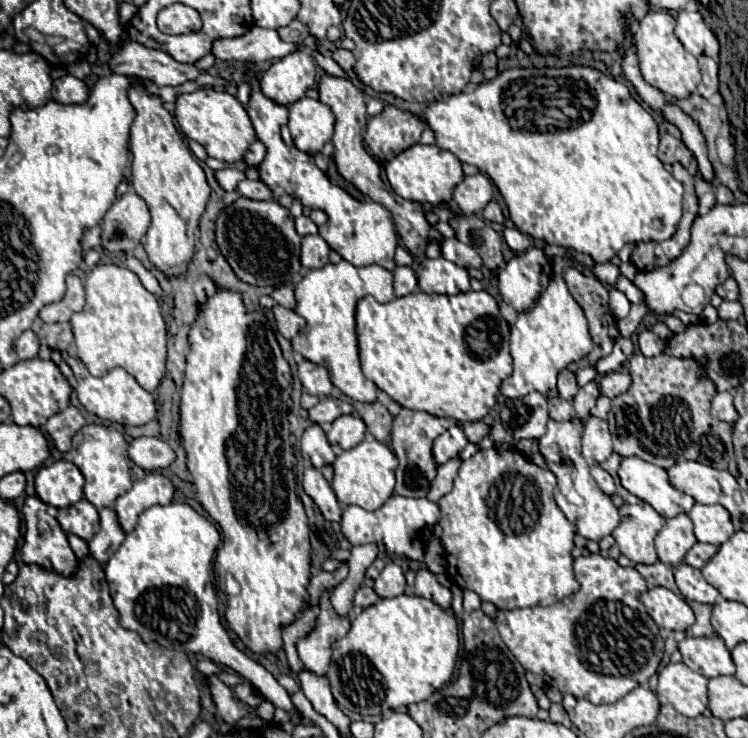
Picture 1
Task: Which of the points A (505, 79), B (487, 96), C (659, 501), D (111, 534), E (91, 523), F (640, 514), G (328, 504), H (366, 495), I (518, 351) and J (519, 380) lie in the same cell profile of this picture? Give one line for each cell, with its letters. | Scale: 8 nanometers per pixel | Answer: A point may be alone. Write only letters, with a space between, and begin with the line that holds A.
A B
C
D
E
F
G
H
I J

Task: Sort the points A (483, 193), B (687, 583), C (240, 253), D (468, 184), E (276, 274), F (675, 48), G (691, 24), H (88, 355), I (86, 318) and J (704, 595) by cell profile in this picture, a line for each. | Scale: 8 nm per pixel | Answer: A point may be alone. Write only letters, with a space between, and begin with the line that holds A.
A D
B J
C E
F
G
H I

